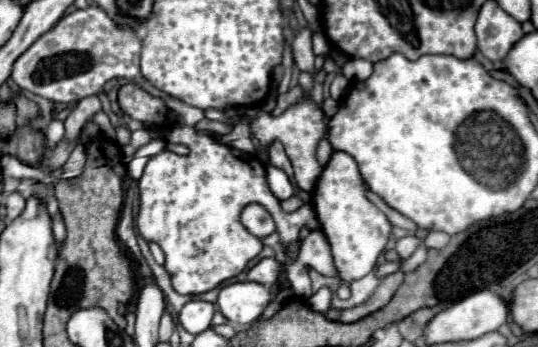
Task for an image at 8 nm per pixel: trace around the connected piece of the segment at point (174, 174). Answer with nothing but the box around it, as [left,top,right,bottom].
[137,123,319,295]

